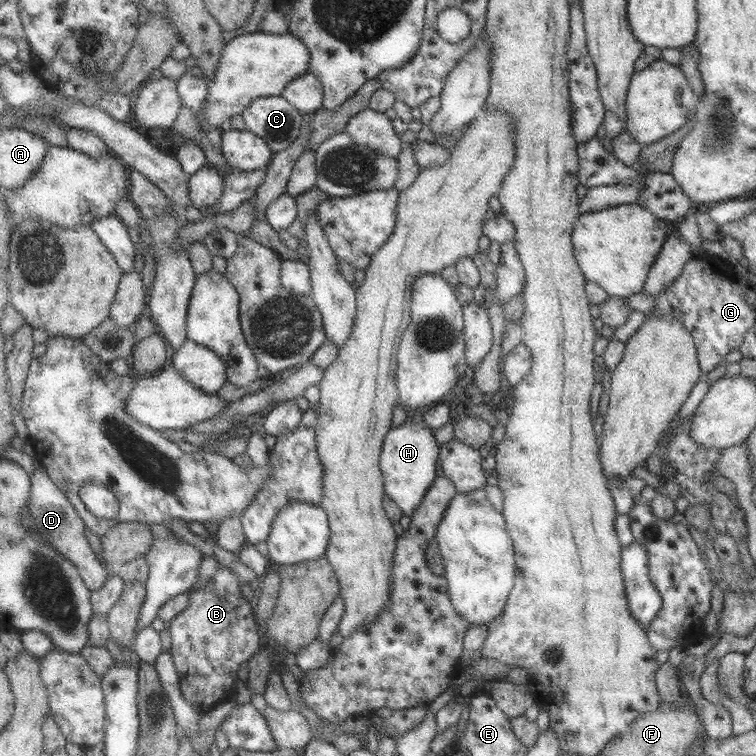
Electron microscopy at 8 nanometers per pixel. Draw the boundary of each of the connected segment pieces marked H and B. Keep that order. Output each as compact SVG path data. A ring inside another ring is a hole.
M406 418L405 422L391 428L384 440L381 468L385 476L387 498L393 500L401 512L410 517L419 506L425 492L435 480L437 444L433 432L422 420Z
M219 564L207 587L191 591L187 609L169 624L172 654L179 671L181 691L197 711L209 710L235 686L241 664L261 649L259 624L253 615L253 604L241 590L239 575L233 568Z

